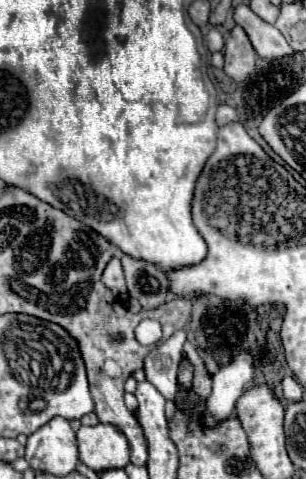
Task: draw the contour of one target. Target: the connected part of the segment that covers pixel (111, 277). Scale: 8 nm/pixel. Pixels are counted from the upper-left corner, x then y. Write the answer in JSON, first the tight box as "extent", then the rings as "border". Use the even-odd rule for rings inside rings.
{"extent":[101,258,127,298],"border":[[[113,258],[109,262],[109,266],[103,272],[101,282],[117,296],[117,298],[125,298],[127,296],[127,286],[125,286],[125,276],[123,276],[123,268],[121,262],[117,258]]]}

